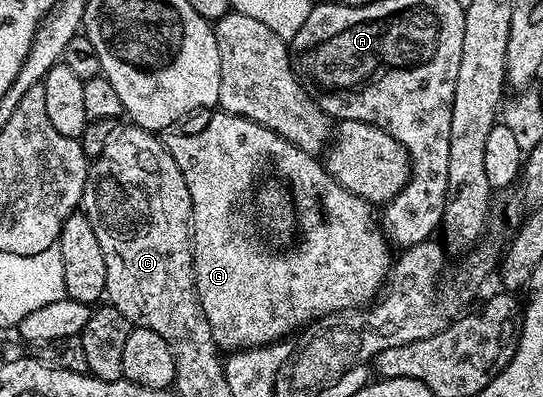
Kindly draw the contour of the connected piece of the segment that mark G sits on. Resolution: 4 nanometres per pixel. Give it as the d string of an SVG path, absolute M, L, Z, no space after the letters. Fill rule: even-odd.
M223 110L214 114L218 115L212 116L195 135L174 135L168 139L168 146L188 185L194 244L194 284L218 348L233 353L246 351L250 347L266 347L285 340L293 331L301 332L315 319L373 304L392 266L392 247L376 218L375 208L365 199L341 187L315 156L292 145L292 141L280 137L272 129L243 115L230 115ZM265 167L271 167L280 178L286 179L285 186L292 196L296 227L302 230L302 240L295 251L269 251L258 236L253 217L246 212L246 198L253 193L254 182L261 177Z

